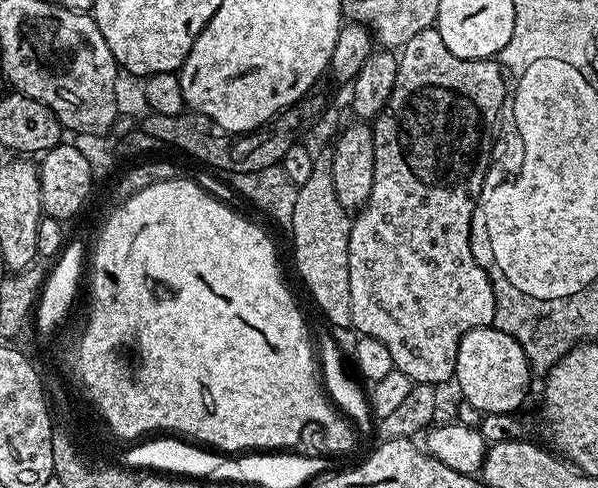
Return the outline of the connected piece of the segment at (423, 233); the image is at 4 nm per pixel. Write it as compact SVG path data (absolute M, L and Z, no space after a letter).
M437 26L424 29L412 37L400 48L398 55L398 72L396 73L396 89L392 89L392 97L384 105L384 109L373 120L374 148L374 176L372 177L372 193L368 201L353 216L350 225L350 240L348 241L348 281L352 293L352 321L350 327L358 335L376 337L384 341L388 353L392 353L394 369L404 373L411 384L451 382L454 379L456 369L456 353L460 349L460 340L472 329L489 327L494 322L496 313L496 297L493 296L492 281L488 273L476 263L472 257L472 245L470 244L470 226L472 217L480 203L486 183L486 170L490 167L490 150L494 147L494 122L502 111L502 106L508 103L508 87L506 91L507 76L502 70L502 64L493 58L465 59L456 57L448 45L444 45L444 37L440 37Z

